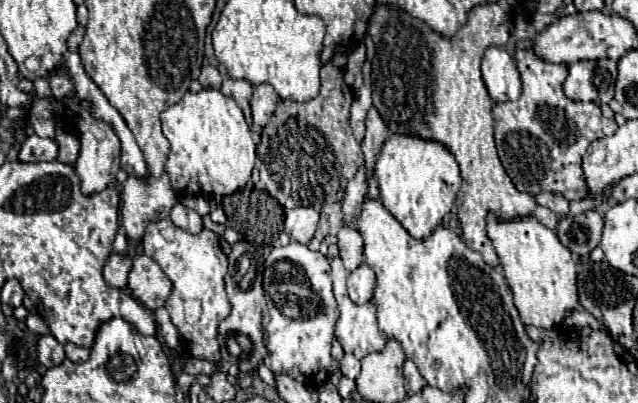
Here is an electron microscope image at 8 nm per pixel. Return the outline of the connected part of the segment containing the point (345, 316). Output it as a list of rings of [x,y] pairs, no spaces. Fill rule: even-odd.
[[[332,258],[330,266],[332,266],[332,280],[334,280],[334,296],[336,296],[338,310],[340,310],[340,318],[336,322],[336,340],[342,344],[344,352],[354,354],[358,360],[362,360],[364,356],[368,356],[372,352],[384,350],[386,336],[378,328],[378,322],[376,322],[376,306],[371,301],[364,304],[364,306],[354,304],[348,298],[348,292],[346,292],[346,270],[342,266],[342,260],[340,258]]]

